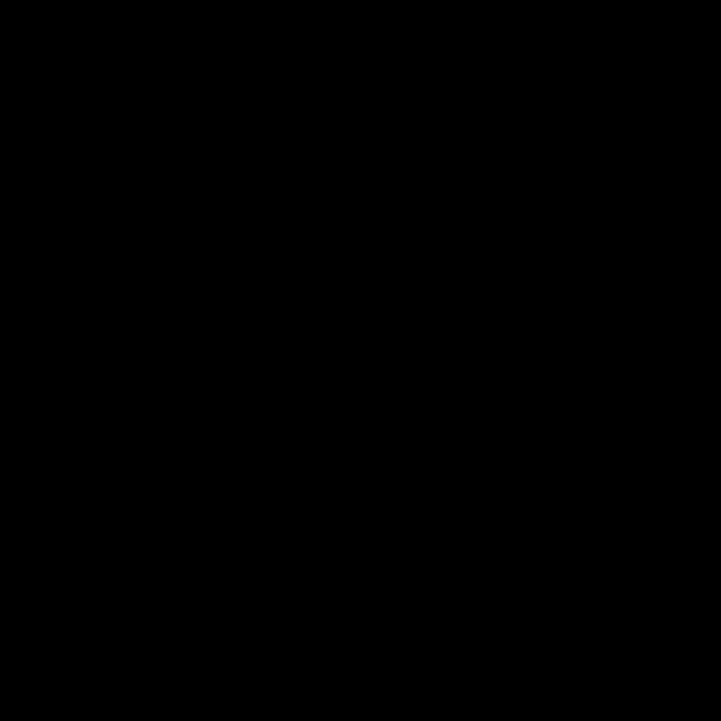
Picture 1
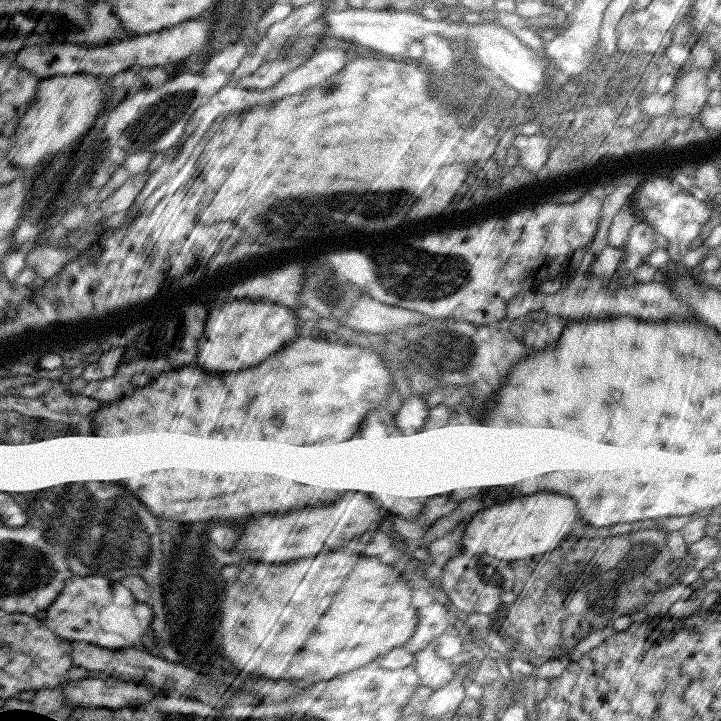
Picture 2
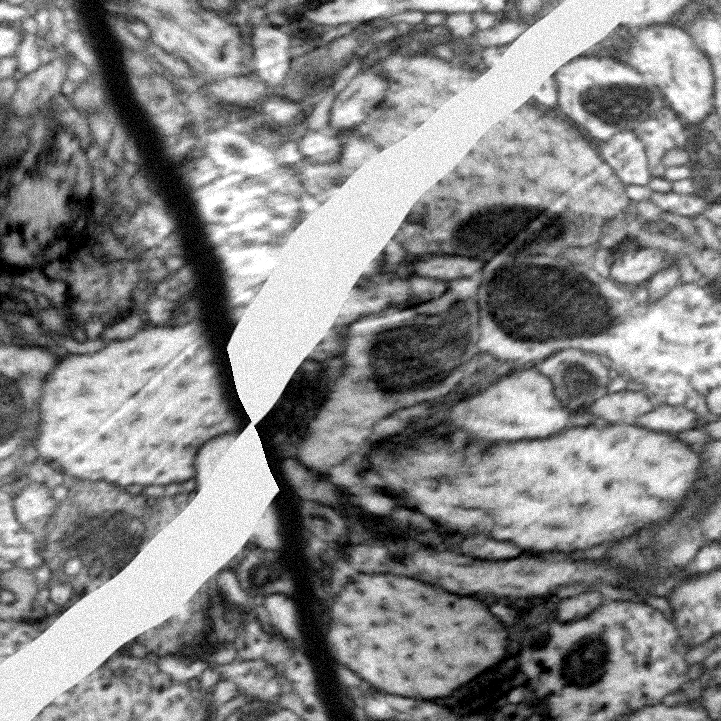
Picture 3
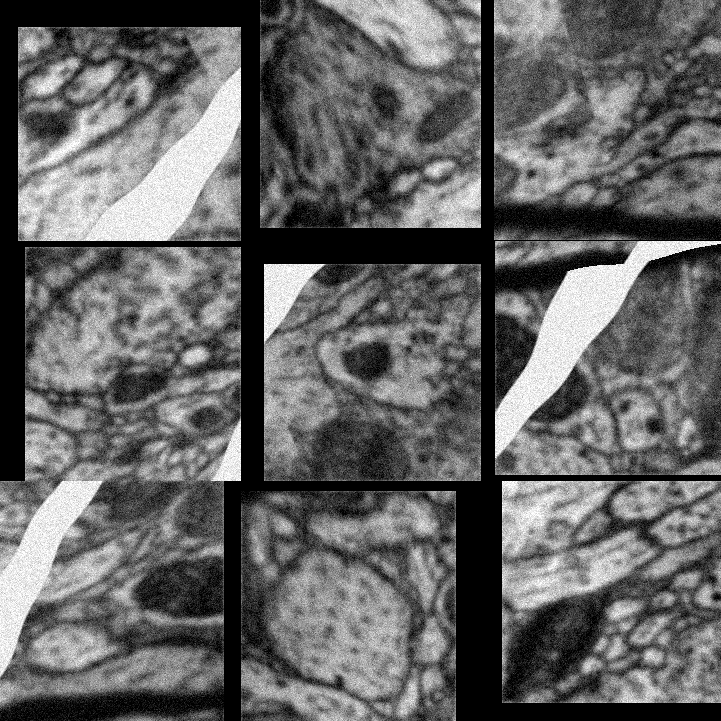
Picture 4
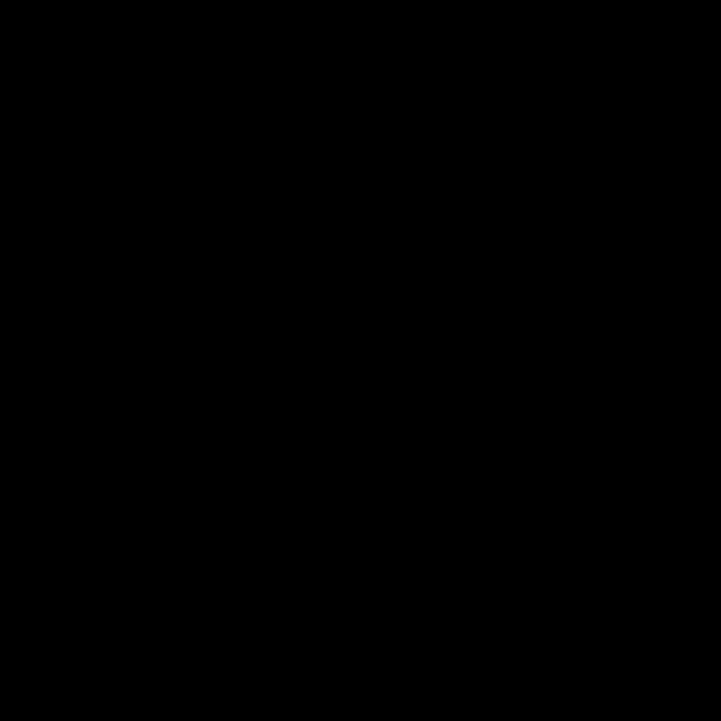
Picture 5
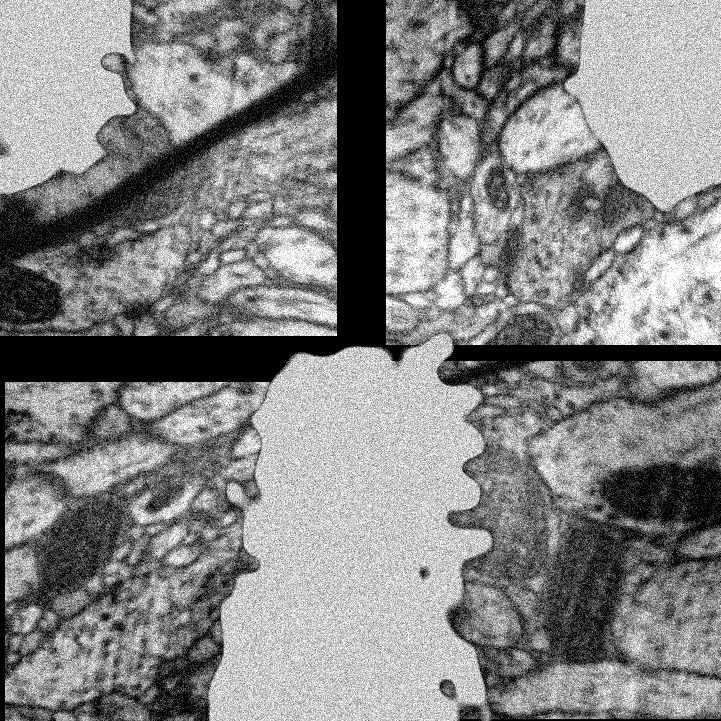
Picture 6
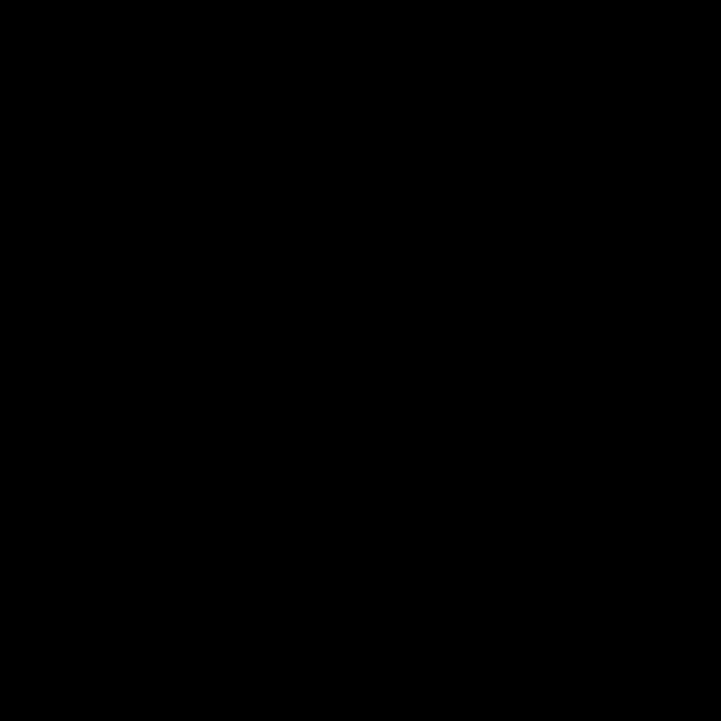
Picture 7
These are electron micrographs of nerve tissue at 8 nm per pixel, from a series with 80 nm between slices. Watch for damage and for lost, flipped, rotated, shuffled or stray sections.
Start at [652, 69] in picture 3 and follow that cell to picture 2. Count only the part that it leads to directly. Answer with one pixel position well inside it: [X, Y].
[60, 110]

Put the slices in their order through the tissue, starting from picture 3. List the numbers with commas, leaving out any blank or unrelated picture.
3, 2, 6, 4

